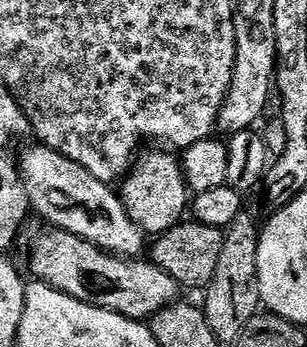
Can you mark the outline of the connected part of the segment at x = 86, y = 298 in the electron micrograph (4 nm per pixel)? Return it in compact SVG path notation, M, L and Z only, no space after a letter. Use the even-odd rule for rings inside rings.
M44 229L32 243L32 276L33 280L50 285L78 301L91 307L104 307L108 311L117 311L122 317L137 321L151 320L152 316L166 309L181 298L182 288L173 275L158 269L147 258L114 255L103 251L100 247L88 243L82 237L71 235L69 231L59 229Z

